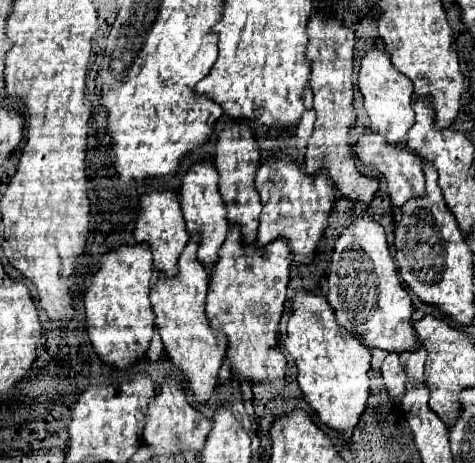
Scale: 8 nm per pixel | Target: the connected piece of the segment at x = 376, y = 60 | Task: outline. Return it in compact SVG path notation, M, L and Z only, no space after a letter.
M372 49L368 51L362 61L360 61L360 71L358 71L358 89L364 97L364 107L370 117L370 129L374 133L380 133L386 143L406 147L406 135L408 129L414 125L414 111L412 111L412 85L410 79L398 73L390 61L390 55Z

